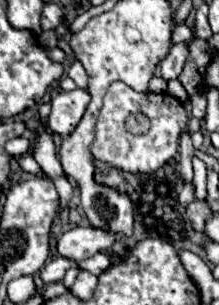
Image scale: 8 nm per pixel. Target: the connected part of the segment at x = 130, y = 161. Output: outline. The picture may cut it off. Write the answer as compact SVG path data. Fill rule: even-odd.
M113 82L103 98L103 108L97 120L97 128L95 128L95 140L91 144L91 156L95 160L107 162L111 168L121 170L121 172L131 172L135 176L153 174L171 158L175 158L175 154L179 152L179 136L181 132L187 130L187 120L189 118L187 118L185 106L171 94L167 92L139 94L123 82ZM137 112L145 114L151 126L145 134L135 136L127 130L125 120L127 116L137 114Z

